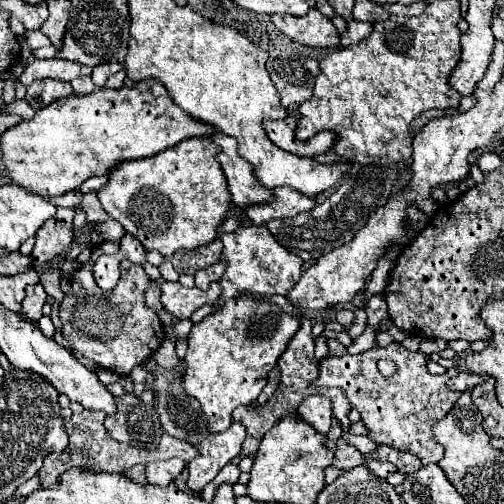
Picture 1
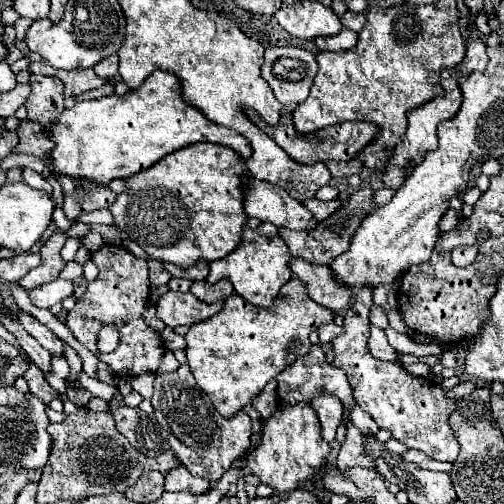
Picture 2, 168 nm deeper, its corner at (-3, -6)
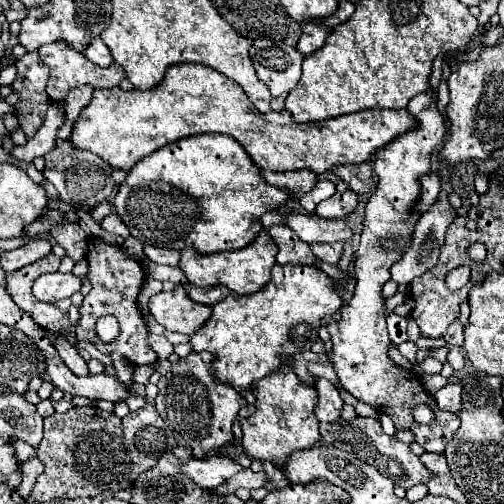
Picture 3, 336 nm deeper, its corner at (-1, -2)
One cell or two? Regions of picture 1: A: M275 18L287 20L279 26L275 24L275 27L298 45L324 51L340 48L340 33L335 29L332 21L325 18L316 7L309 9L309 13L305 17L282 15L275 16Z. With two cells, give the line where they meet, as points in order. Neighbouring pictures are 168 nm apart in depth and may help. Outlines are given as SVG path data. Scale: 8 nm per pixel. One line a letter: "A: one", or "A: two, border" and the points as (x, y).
A: one

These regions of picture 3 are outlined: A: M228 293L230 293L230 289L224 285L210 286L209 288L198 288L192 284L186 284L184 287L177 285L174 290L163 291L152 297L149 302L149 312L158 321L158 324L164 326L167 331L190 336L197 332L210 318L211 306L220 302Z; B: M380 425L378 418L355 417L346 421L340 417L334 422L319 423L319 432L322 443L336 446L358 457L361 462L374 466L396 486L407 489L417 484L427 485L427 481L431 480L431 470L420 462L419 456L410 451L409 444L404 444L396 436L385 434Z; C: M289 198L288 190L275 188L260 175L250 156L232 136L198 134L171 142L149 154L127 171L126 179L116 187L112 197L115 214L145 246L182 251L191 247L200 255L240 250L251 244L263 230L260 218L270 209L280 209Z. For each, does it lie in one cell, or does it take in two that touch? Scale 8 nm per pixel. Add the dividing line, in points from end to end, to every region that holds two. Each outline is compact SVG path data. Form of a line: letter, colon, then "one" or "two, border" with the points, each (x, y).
A: two, border (184, 287), (184, 291), (192, 299), (210, 306)
B: one
C: one

